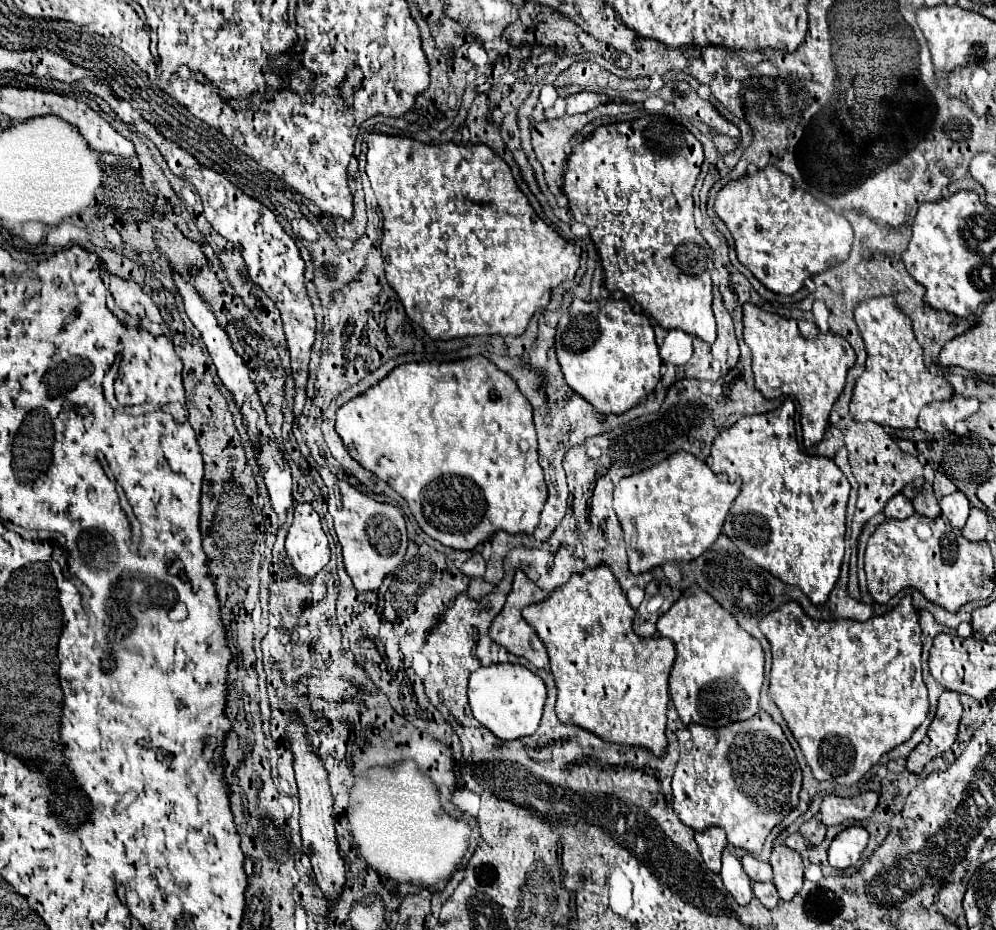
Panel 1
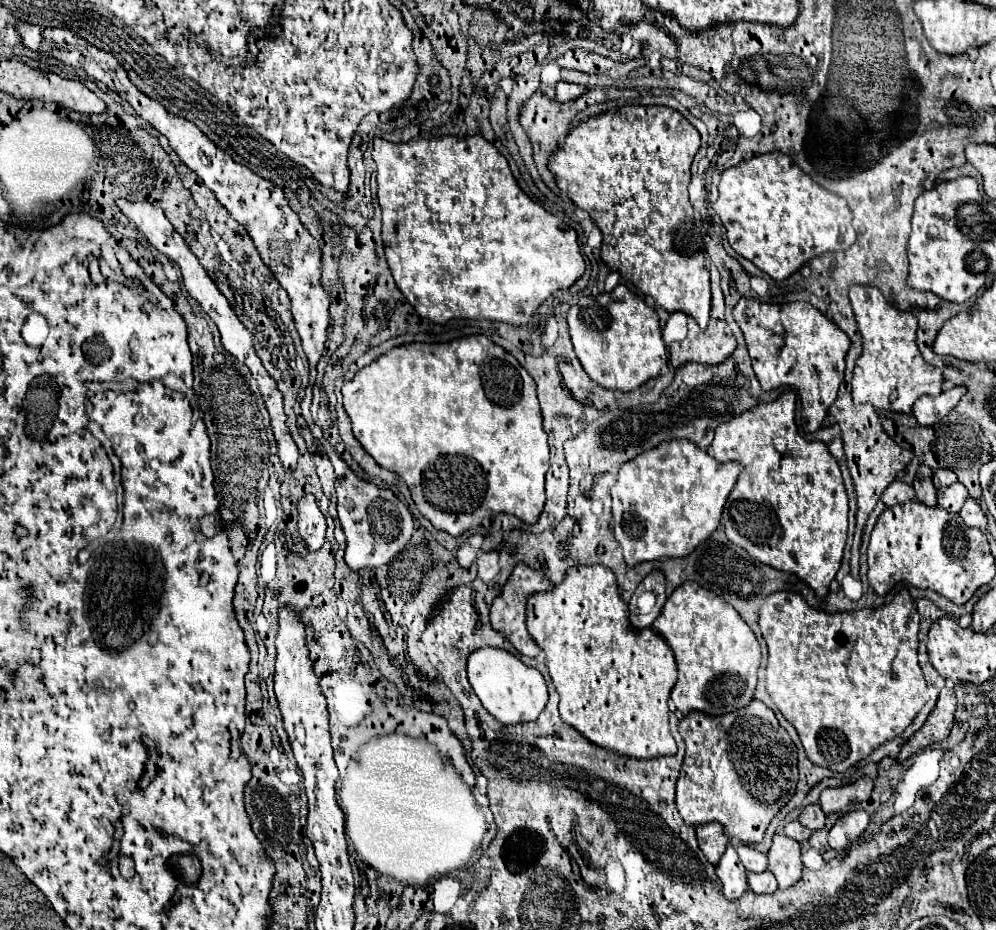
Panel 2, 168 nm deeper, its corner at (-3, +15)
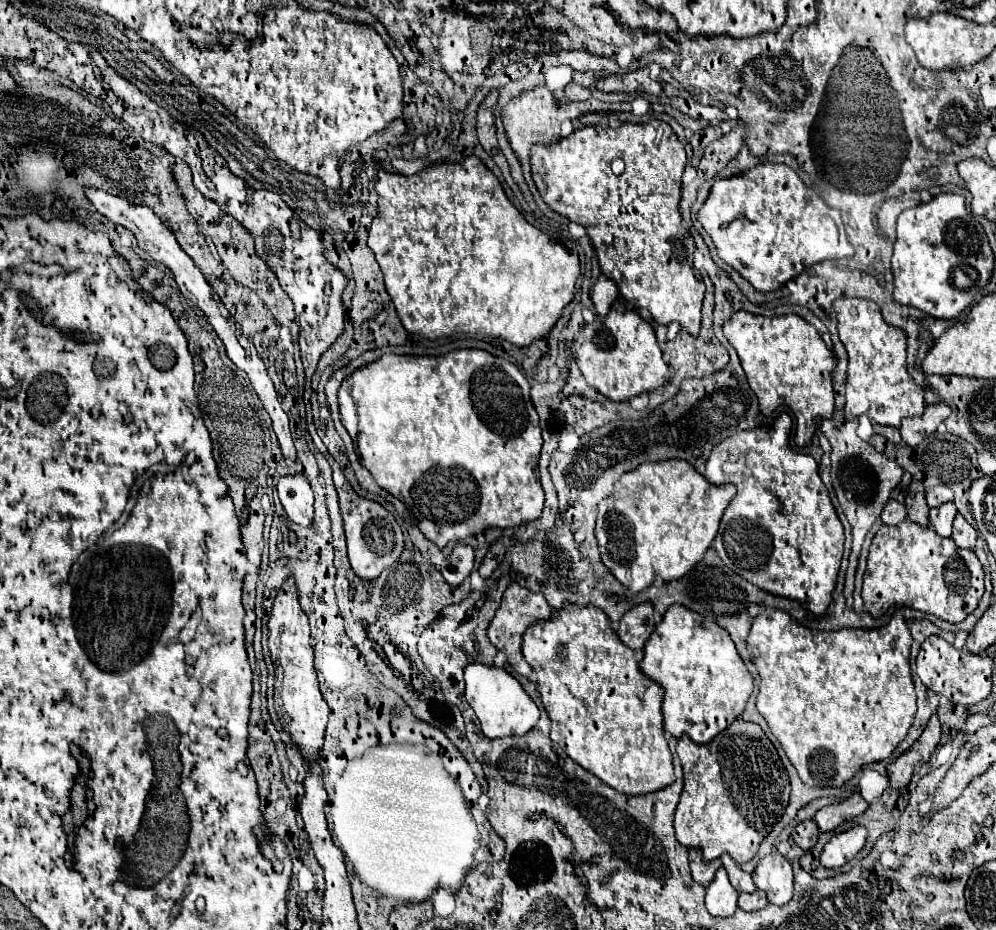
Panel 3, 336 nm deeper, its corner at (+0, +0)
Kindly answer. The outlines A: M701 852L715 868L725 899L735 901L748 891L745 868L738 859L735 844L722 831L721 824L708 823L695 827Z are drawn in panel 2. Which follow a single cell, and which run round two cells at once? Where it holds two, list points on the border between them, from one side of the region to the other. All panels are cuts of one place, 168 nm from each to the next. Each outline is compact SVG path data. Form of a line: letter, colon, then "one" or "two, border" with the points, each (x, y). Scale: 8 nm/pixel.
A: two, border (731, 841), (725, 847), (716, 865)

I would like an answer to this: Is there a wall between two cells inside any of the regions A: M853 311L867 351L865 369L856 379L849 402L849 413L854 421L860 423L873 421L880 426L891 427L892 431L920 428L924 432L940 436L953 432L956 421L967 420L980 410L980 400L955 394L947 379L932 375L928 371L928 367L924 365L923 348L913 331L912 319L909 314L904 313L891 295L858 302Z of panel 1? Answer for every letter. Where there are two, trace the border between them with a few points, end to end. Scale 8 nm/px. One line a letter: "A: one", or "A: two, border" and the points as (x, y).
A: two, border (954, 395), (945, 400), (929, 402), (917, 416), (918, 427)

